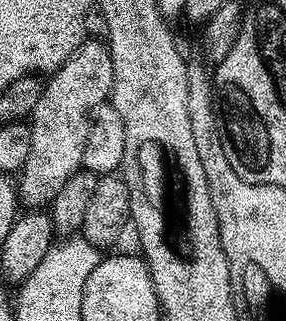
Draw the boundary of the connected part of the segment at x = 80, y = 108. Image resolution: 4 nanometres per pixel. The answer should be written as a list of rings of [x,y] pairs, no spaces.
[[[93,38],[83,40],[82,45],[43,83],[36,110],[32,110],[28,121],[32,150],[16,180],[17,199],[21,203],[23,200],[27,209],[42,210],[51,205],[60,188],[82,168],[90,111],[109,97],[111,86],[112,58],[109,47]]]

